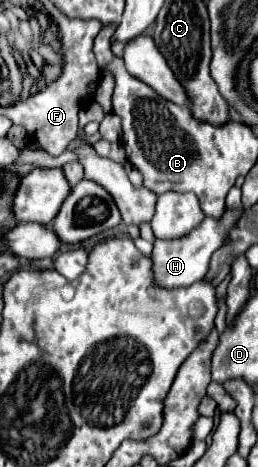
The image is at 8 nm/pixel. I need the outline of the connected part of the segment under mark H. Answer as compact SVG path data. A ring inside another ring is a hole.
M226 210L222 220L214 220L214 218L204 218L204 222L200 224L200 228L192 230L188 236L180 238L180 240L156 240L154 244L154 252L152 252L152 274L154 274L154 284L158 288L164 290L172 290L172 288L186 288L192 286L194 282L200 282L206 272L208 272L208 264L210 264L210 256L222 246L224 236L228 234L228 230L234 226L234 222L240 218L240 212L232 212Z

